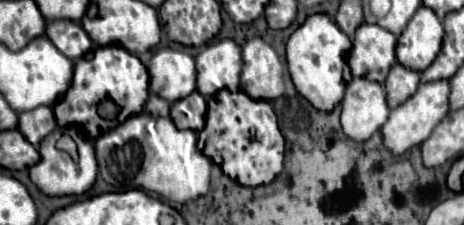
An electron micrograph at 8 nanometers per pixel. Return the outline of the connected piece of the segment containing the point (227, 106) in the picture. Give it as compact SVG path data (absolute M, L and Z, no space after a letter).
M220 90L208 98L208 116L204 130L198 132L198 148L240 186L270 184L284 162L284 138L272 106L266 100L252 100L244 92Z

